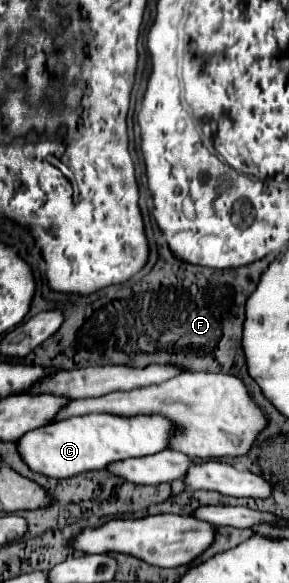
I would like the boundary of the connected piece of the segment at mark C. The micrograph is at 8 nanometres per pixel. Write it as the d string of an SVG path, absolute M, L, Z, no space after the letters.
M87 414L59 422L51 422L43 428L35 428L17 440L17 452L21 460L37 474L49 478L71 478L87 470L101 470L109 462L117 462L131 456L147 456L167 448L167 436L171 436L173 424L161 416L135 416L121 418L109 414Z

